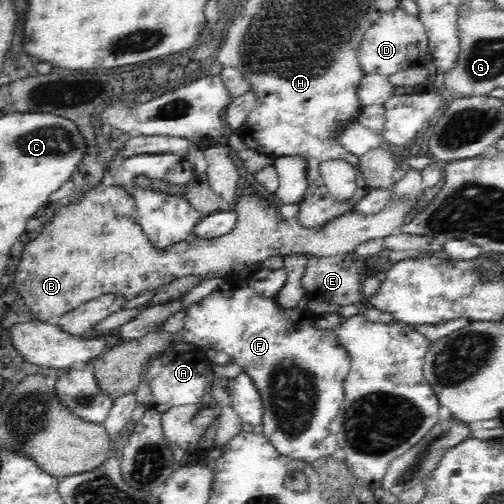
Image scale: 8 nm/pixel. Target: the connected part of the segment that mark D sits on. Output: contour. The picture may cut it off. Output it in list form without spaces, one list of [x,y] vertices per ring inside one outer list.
[[[396,8],[386,12],[366,30],[358,48],[358,61],[366,75],[380,75],[388,78],[403,70],[415,67],[427,61],[429,38],[424,23],[419,17],[408,14],[404,9]]]

